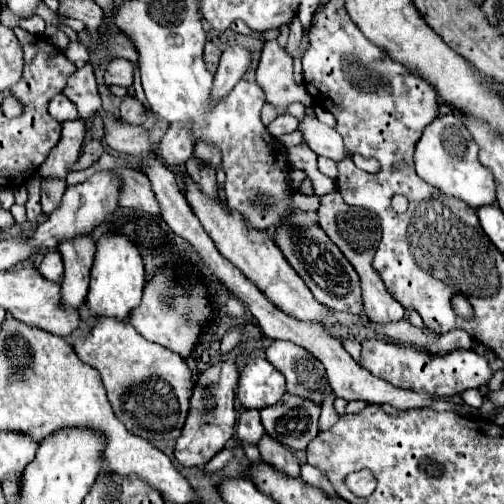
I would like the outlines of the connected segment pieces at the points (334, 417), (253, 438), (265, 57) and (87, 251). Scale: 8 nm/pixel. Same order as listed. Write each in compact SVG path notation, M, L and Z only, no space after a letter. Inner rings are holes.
M330 394L330 396L326 398L326 404L322 406L322 414L320 414L320 420L318 420L318 428L320 428L320 430L332 428L332 426L338 422L338 418L340 418L340 414L336 414L336 410L334 410L334 406L332 406L334 398L336 398L336 396Z
M244 410L240 420L238 420L238 428L236 428L238 442L256 446L262 436L264 436L264 428L262 428L262 422L260 422L260 412L258 410L254 410L254 412Z
M270 40L262 48L262 58L256 68L256 82L266 92L266 100L278 108L286 108L292 102L306 107L313 106L312 98L304 88L298 88L292 78L292 56Z
M78 236L78 240L64 240L62 244L58 244L58 252L62 254L64 262L60 306L80 310L88 294L88 280L96 246L90 236Z

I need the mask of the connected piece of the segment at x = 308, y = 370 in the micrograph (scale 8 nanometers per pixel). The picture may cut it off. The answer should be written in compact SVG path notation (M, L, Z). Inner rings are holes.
M272 342L266 348L268 362L284 374L288 394L312 400L322 406L324 398L332 392L326 370L310 352L292 342Z

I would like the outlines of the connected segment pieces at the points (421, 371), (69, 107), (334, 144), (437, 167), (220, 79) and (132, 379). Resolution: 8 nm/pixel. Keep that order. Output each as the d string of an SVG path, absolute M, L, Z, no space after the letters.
M380 340L362 342L362 366L374 376L390 382L396 388L412 390L412 392L428 392L434 396L454 396L456 392L464 392L468 388L488 386L494 378L494 370L490 362L476 354L474 350L458 350L450 352L450 356L434 356L426 350L402 348L396 344L386 344Z
M62 92L56 94L56 96L50 100L48 112L50 112L50 116L52 116L54 120L58 120L58 122L66 122L66 120L76 120L76 118L80 118L74 102L72 102L66 94L62 94Z
M306 116L304 122L300 122L300 130L302 130L308 146L318 156L326 156L326 158L330 158L334 162L340 162L340 160L344 160L348 156L342 136L334 128L322 124L318 118Z
M456 114L438 116L428 124L414 152L416 174L444 194L452 194L478 210L486 204L496 204L496 182L492 174L478 162L478 144Z
M246 46L226 48L214 74L214 96L224 96L244 76L252 64L252 52Z
M98 318L96 324L74 342L76 356L100 372L108 402L128 432L148 440L176 440L188 414L192 372L176 352L142 338L132 324Z

